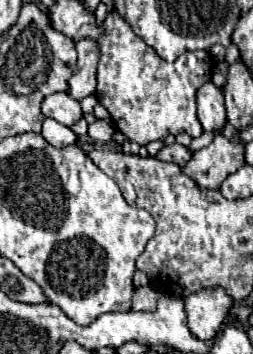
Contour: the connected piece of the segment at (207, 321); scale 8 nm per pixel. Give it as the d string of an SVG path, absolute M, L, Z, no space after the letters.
M202 288L184 296L184 310L188 314L188 328L198 338L214 338L220 324L226 320L234 300L224 288Z

